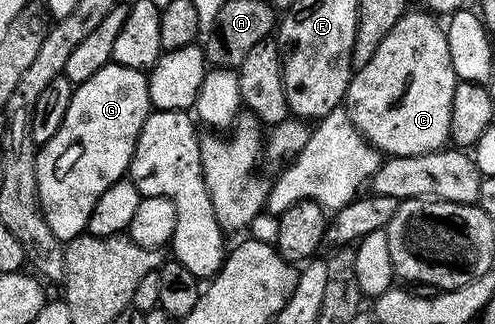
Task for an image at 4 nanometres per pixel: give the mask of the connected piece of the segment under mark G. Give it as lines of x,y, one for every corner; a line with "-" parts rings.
111,60
103,68
99,68
95,76
74,85
71,104
67,104
67,116
63,116
59,132
55,132
55,136
51,136
51,140
47,140
47,144
37,152
37,187
41,211
51,232
55,232
60,242
70,242
72,238
86,233
91,212
99,196
103,196
103,192
107,192
111,184
128,175
139,132
150,112
149,79
135,68
120,66

